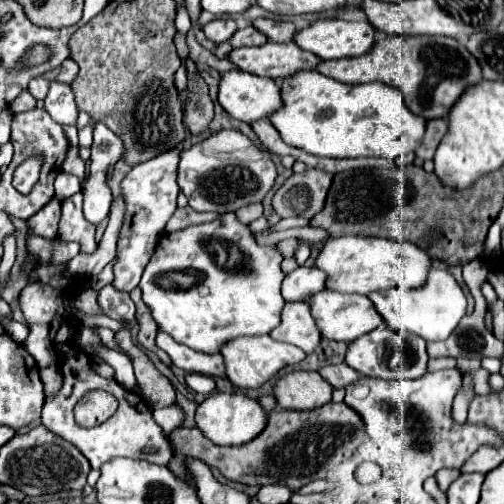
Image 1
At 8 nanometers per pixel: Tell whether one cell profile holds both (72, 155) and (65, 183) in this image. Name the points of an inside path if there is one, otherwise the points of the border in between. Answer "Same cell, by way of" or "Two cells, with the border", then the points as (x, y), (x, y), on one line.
Two cells, with the border (61, 170), (65, 171), (66, 173), (71, 173), (72, 175), (75, 175), (77, 178), (80, 178), (81, 182)

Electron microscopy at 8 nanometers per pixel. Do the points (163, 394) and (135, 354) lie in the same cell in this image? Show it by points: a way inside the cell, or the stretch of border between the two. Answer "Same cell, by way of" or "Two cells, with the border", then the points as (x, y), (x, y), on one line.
Same cell, by way of (149, 372)

